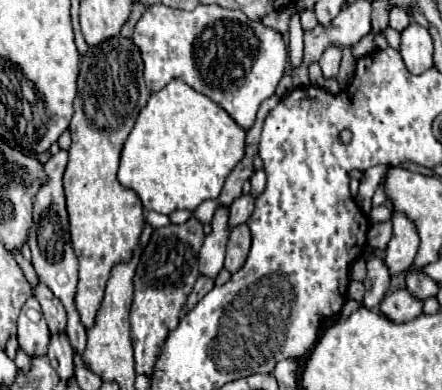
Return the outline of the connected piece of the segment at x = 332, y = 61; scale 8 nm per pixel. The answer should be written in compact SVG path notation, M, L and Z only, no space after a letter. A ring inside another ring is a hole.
M328 46L320 58L320 66L324 72L324 78L332 78L338 74L340 68L340 58L342 58L342 48L340 46Z

